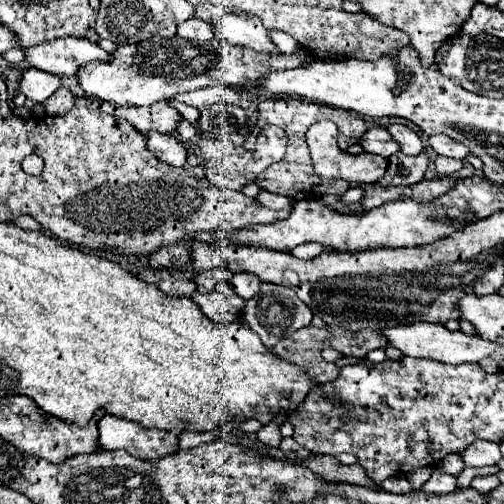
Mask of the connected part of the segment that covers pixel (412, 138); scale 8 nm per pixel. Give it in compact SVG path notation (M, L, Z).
M390 125L388 133L400 145L400 151L404 155L418 155L418 153L422 153L420 135L416 131L412 131L410 127L406 127L406 125Z

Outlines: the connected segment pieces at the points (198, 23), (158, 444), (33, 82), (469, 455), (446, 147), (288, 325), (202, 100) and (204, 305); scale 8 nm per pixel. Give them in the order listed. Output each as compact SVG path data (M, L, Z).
M188 19L184 23L178 25L178 37L182 39L190 39L190 41L200 41L200 43L206 43L214 37L210 25L202 19Z
M104 415L98 423L102 449L124 449L138 459L160 459L176 453L178 433L168 433L162 429L144 429L134 421L118 419L114 415Z
M34 67L26 69L20 79L20 93L34 103L46 101L58 87L60 87L60 77L38 71Z
M476 441L460 453L466 467L486 467L500 461L500 449L492 441Z
M446 135L428 137L428 143L438 155L444 155L444 157L454 157L454 159L462 159L464 161L470 155L468 147L462 147L462 143L458 145L454 139L450 139Z
M262 283L260 293L256 297L252 297L250 301L246 301L244 319L246 319L248 327L254 333L258 333L258 337L262 339L262 343L268 349L272 349L278 341L290 337L294 331L312 325L312 311L294 295L294 291L290 291L290 287Z
M204 87L204 89L196 89L196 91L188 91L182 95L172 97L174 101L192 105L192 107L208 107L214 103L240 103L240 95L236 89L228 89L228 87Z
M218 291L212 293L194 293L192 295L194 303L202 309L202 313L212 319L214 323L234 323L234 321L242 321L242 311L234 311L234 307L230 307L224 299L224 295L220 295Z

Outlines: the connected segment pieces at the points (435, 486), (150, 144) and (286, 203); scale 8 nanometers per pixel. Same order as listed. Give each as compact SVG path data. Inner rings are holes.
M434 469L430 481L422 489L426 493L446 493L446 491L454 491L456 487L458 487L456 475L448 475L448 473L442 473L440 469Z
M156 131L144 133L146 137L146 147L164 163L174 165L174 167L184 167L186 165L186 149L174 135L162 135Z
M260 191L256 195L256 201L270 207L270 209L290 209L292 207L292 199L288 197L282 197L282 195L276 195L276 193L268 193L268 191Z

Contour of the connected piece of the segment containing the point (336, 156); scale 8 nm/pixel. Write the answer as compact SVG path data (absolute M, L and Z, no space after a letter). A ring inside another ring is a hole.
M318 121L314 123L308 131L306 131L306 143L310 147L312 153L312 161L314 161L314 173L318 173L318 177L322 177L324 181L332 181L332 179L344 179L344 181L352 181L358 185L368 185L368 183L376 183L384 177L388 161L380 155L370 155L370 153L362 153L362 155L346 155L338 143L338 129L332 121Z

